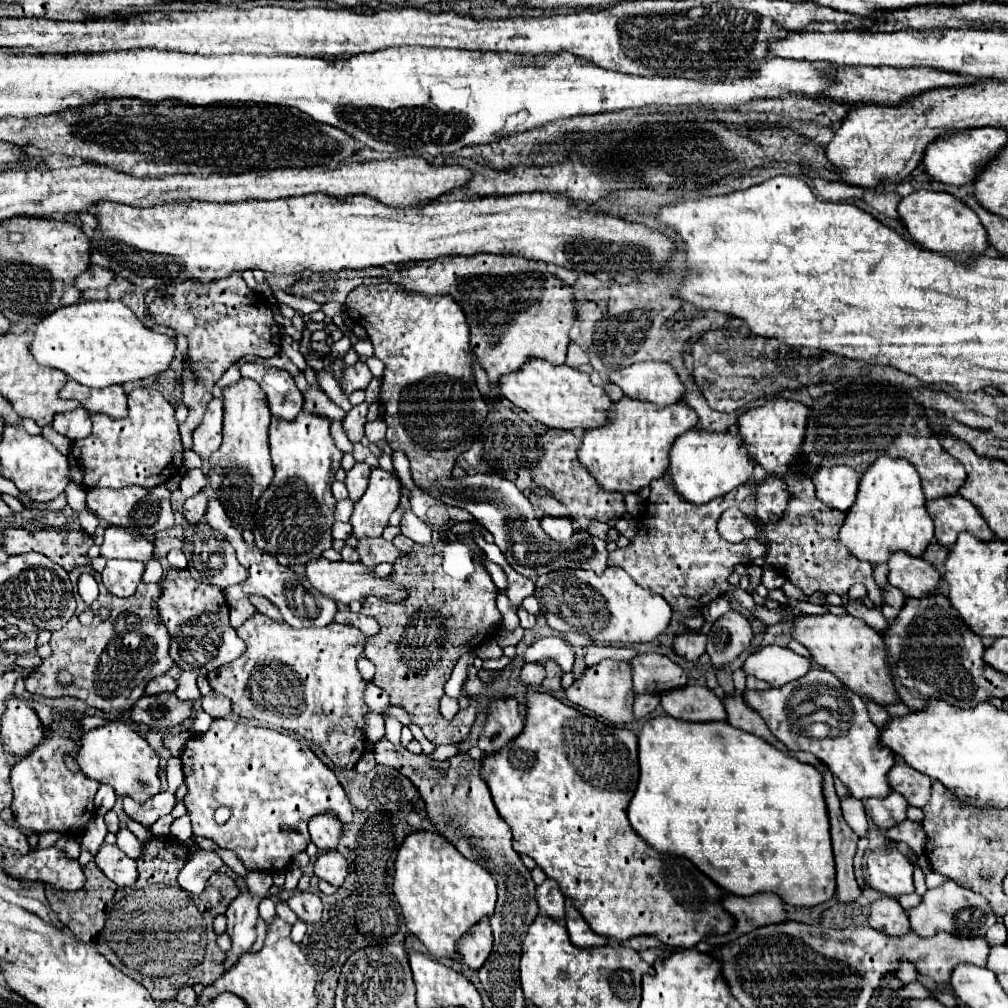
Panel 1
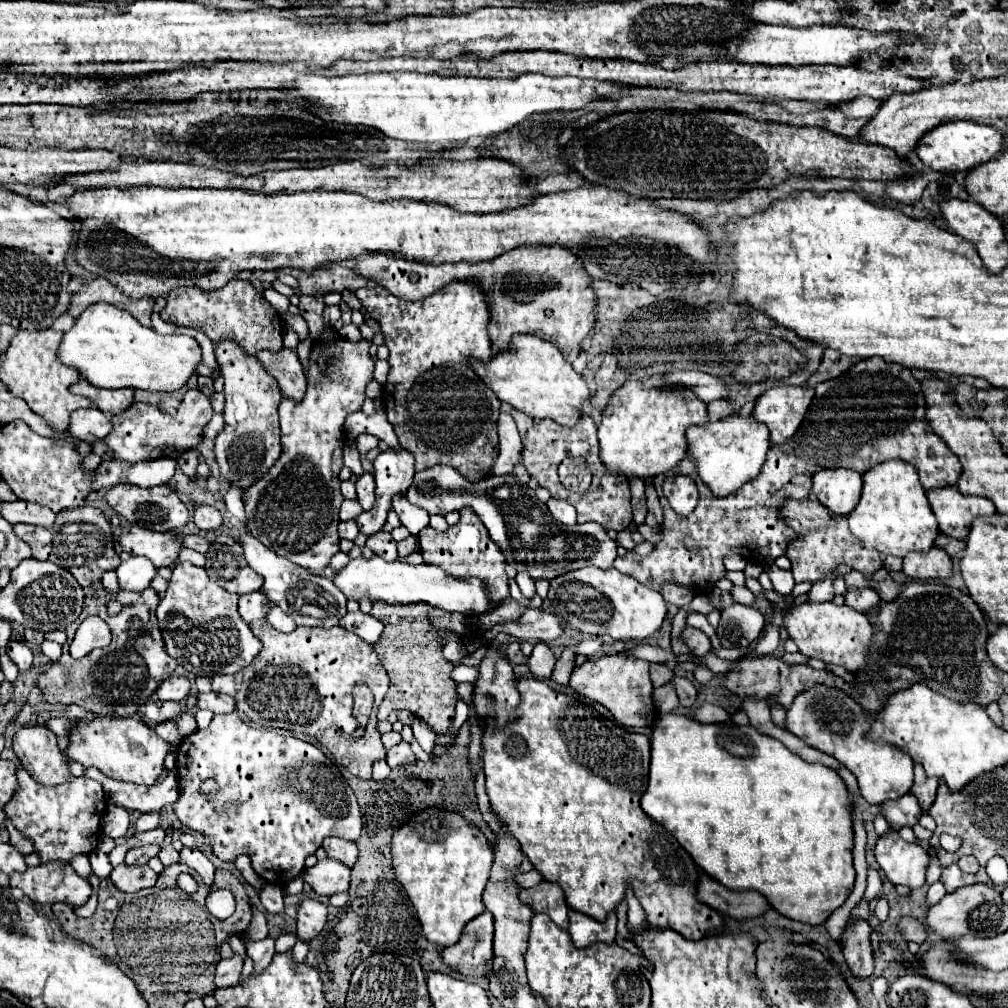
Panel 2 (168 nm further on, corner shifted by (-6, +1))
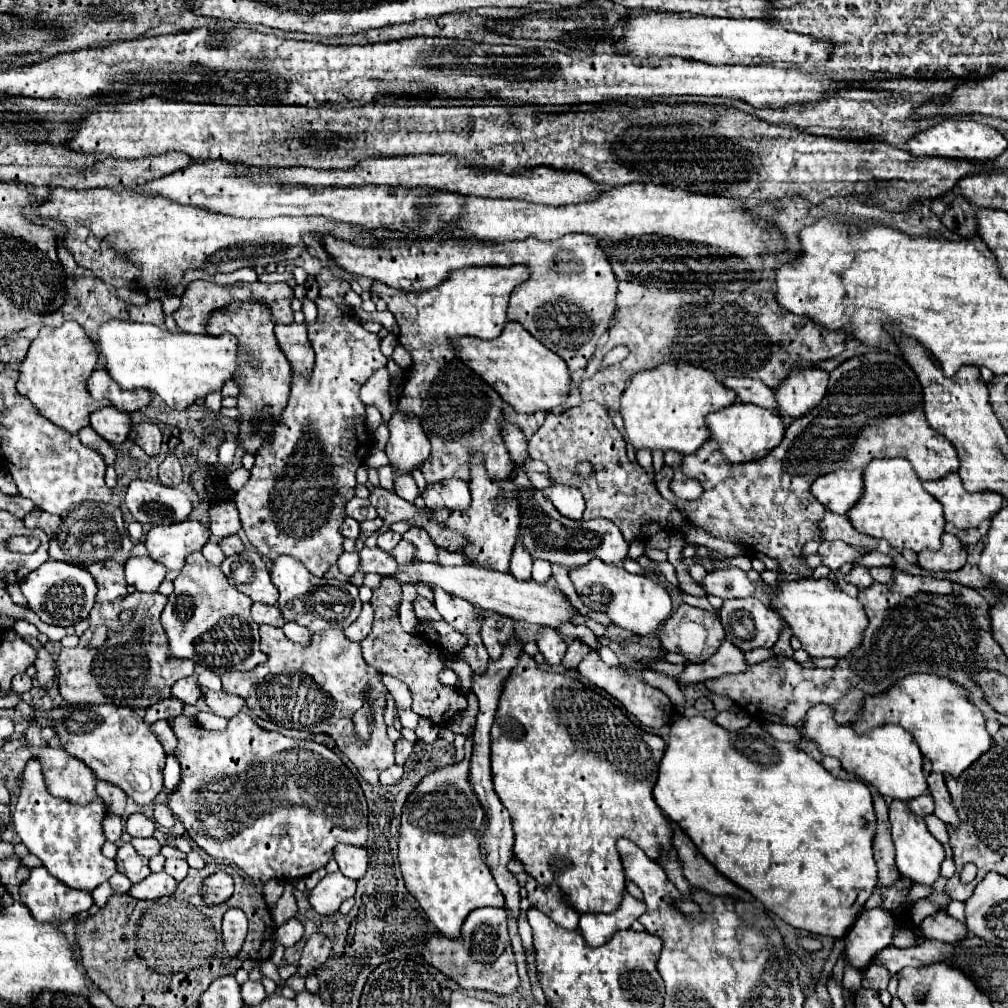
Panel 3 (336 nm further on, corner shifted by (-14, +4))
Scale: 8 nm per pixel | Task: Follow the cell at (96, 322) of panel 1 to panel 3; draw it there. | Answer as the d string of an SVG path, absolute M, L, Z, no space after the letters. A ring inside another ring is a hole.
M122 320L106 322L98 330L98 334L100 362L120 384L120 388L146 388L150 392L156 392L174 410L186 410L198 398L206 398L212 392L220 392L222 386L228 380L234 380L238 374L240 344L236 342L236 338L232 338L232 334L172 334L152 324Z

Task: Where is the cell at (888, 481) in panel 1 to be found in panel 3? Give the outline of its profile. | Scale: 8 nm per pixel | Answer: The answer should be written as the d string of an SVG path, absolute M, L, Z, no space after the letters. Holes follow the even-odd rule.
M904 458L872 460L864 468L862 478L864 492L848 512L848 520L852 522L852 526L856 526L858 532L872 538L882 538L898 550L908 548L914 552L922 552L926 548L930 550L940 548L940 536L946 524L942 516L942 506L922 488L922 482L914 474L908 460Z

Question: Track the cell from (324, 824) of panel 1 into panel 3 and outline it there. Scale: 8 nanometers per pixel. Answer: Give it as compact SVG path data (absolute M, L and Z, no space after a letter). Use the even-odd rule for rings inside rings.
M338 844L334 848L334 860L338 862L340 872L352 880L360 880L366 874L368 854L364 848L350 846L350 844Z

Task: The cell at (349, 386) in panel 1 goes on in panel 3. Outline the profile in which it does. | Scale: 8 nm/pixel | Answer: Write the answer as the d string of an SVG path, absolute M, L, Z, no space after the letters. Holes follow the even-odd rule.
M322 268L316 276L320 294L316 298L318 318L308 326L308 336L316 352L316 362L310 378L292 374L290 398L282 410L276 430L268 440L268 446L260 446L256 452L256 464L250 470L250 480L236 492L236 506L240 512L242 528L250 544L268 560L278 556L292 556L300 560L310 574L322 578L326 570L336 564L342 550L340 524L344 522L344 506L354 496L356 470L364 464L366 454L374 446L374 436L366 426L366 406L360 400L360 388L380 368L386 366L386 356L380 352L380 338L362 328L354 310L346 306L344 296L350 290L346 280L336 278L328 268Z

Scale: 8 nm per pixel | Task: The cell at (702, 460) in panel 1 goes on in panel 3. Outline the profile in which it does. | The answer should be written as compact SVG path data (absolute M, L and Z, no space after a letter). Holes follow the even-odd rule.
M734 402L728 408L710 414L706 422L710 426L712 438L720 444L722 454L734 464L750 462L750 460L758 460L758 458L766 456L774 446L778 446L782 442L782 436L786 430L786 426L776 410L764 410L760 406L742 404L742 402Z

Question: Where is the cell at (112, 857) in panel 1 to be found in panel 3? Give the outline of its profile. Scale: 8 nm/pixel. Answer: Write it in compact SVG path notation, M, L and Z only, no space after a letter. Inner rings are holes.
M158 872L158 874L150 874L142 882L134 884L130 890L130 896L138 898L138 900L156 900L162 896L172 896L176 892L176 886L178 884L172 876L168 876L166 872Z

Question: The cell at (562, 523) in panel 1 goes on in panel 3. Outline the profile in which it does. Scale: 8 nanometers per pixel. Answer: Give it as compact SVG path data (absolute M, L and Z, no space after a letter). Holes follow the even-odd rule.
M550 484L548 488L542 490L542 494L554 504L554 508L570 518L570 520L580 520L584 512L584 498L576 486L568 484Z

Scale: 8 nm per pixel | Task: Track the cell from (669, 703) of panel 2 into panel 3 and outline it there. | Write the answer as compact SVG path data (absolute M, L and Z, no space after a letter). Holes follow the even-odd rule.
M722 642L720 650L708 658L704 664L688 664L684 674L680 676L680 682L684 684L696 684L696 682L704 682L706 678L718 678L724 674L738 674L748 670L744 652L738 650L736 646L732 646L732 642Z

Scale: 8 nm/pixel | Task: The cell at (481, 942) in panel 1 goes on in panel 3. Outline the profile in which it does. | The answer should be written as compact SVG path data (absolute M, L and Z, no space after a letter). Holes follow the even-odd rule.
M496 906L476 908L464 920L462 934L458 938L450 940L440 932L436 932L426 942L422 956L430 966L450 976L466 990L486 990L498 996L510 996L520 986L520 978L516 972L516 958L508 938L508 916L504 908Z

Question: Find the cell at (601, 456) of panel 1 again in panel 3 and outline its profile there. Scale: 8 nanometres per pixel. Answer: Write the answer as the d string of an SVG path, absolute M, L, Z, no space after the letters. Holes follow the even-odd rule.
M660 364L632 376L622 394L620 414L626 424L628 442L634 448L660 448L694 454L708 438L706 416L730 406L736 394L714 378L712 372L696 364Z

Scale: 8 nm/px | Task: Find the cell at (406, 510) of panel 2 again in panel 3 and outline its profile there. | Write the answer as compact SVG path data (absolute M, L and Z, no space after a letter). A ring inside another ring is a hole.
M396 474L396 482L394 482L394 490L400 498L414 502L418 496L418 486L412 478L412 474Z

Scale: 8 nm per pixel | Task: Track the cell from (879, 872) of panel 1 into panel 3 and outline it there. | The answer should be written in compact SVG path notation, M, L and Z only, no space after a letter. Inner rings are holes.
M894 800L890 810L890 824L892 824L892 842L896 846L896 866L904 878L910 878L918 884L934 884L940 876L940 864L944 860L944 846L928 832L924 818L912 814L908 802Z

